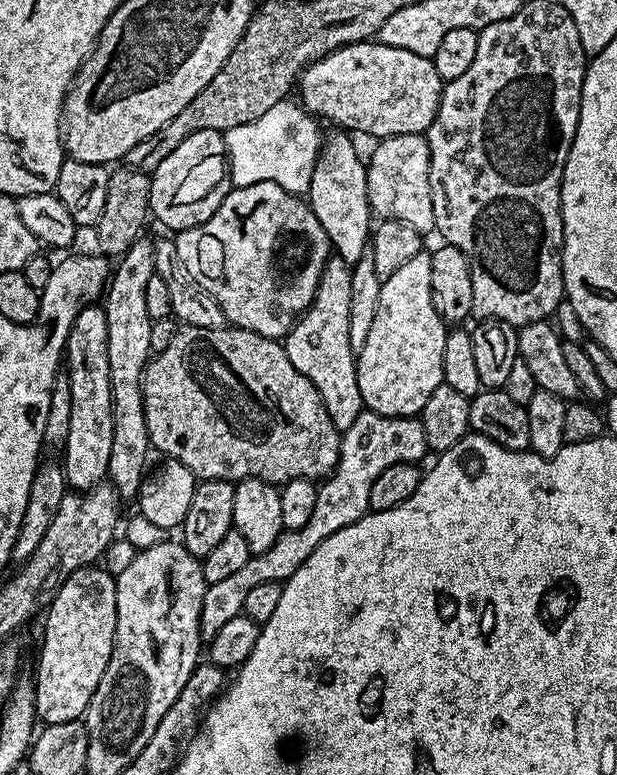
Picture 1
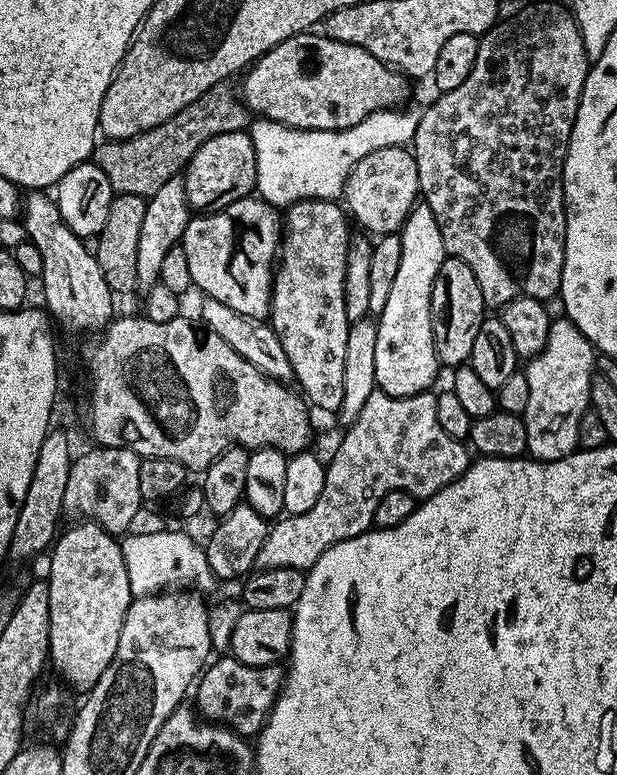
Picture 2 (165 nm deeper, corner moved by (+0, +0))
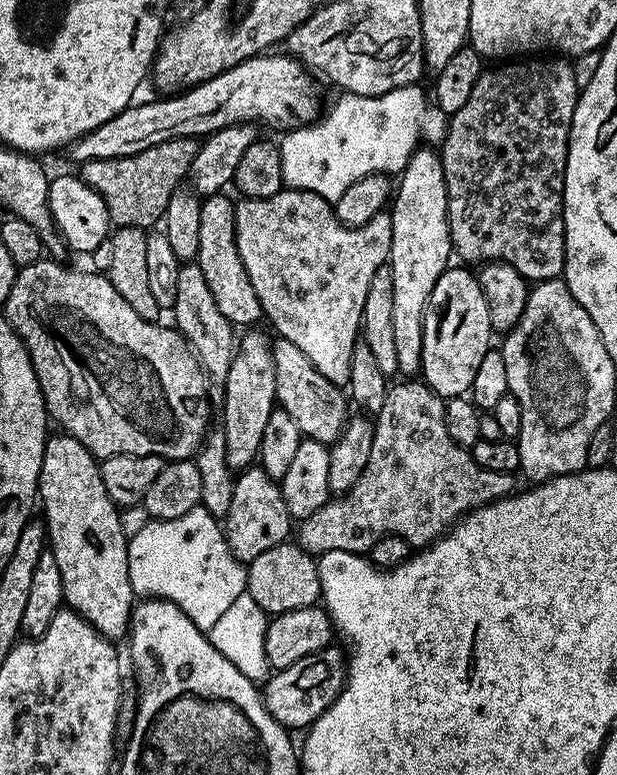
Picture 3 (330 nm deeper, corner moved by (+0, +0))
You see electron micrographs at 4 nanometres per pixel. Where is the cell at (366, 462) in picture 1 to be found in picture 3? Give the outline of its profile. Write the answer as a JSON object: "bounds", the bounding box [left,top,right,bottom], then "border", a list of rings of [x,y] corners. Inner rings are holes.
{"bounds":[298,378,518,554],"border":[[[408,378],[403,382],[404,384],[395,384],[393,383],[391,387],[388,389],[388,393],[386,394],[386,398],[382,402],[382,410],[380,412],[375,413],[374,416],[374,442],[370,446],[370,458],[366,461],[366,468],[362,470],[362,478],[358,478],[358,482],[354,482],[354,486],[350,489],[349,492],[337,495],[335,498],[329,498],[328,501],[321,506],[320,509],[317,510],[316,513],[310,514],[309,517],[301,519],[298,524],[298,532],[300,528],[300,537],[298,537],[298,543],[301,548],[307,550],[307,552],[313,554],[323,554],[329,552],[330,550],[346,550],[347,552],[359,552],[361,554],[367,553],[374,546],[374,542],[378,542],[384,536],[401,536],[407,544],[412,545],[413,549],[419,550],[422,548],[428,547],[428,545],[433,544],[435,540],[440,539],[441,536],[444,535],[445,532],[448,531],[449,528],[452,527],[453,524],[456,523],[457,520],[460,519],[461,516],[473,512],[476,508],[481,508],[483,504],[492,504],[495,500],[501,500],[504,496],[511,496],[513,493],[517,491],[518,485],[516,485],[517,477],[513,474],[494,474],[494,470],[482,470],[482,466],[478,466],[478,462],[474,462],[474,458],[472,457],[471,451],[469,449],[463,448],[462,446],[458,446],[454,442],[454,438],[450,438],[450,434],[446,431],[446,410],[444,409],[444,401],[445,397],[439,396],[436,392],[433,392],[431,388],[428,387],[427,384],[421,382],[416,378]]]}

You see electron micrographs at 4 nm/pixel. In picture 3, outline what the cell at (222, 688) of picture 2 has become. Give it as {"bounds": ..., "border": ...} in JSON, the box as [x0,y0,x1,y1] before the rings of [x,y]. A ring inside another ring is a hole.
{"bounds":[262,646,348,732],"border":[[[329,646],[323,648],[320,652],[314,654],[306,654],[306,658],[298,658],[298,662],[294,662],[294,666],[289,668],[281,668],[275,671],[268,680],[265,681],[262,695],[264,697],[264,705],[267,707],[269,714],[284,728],[295,732],[311,727],[330,705],[336,701],[338,694],[344,688],[344,683],[348,679],[348,666],[346,663],[345,651],[337,646]]]}

